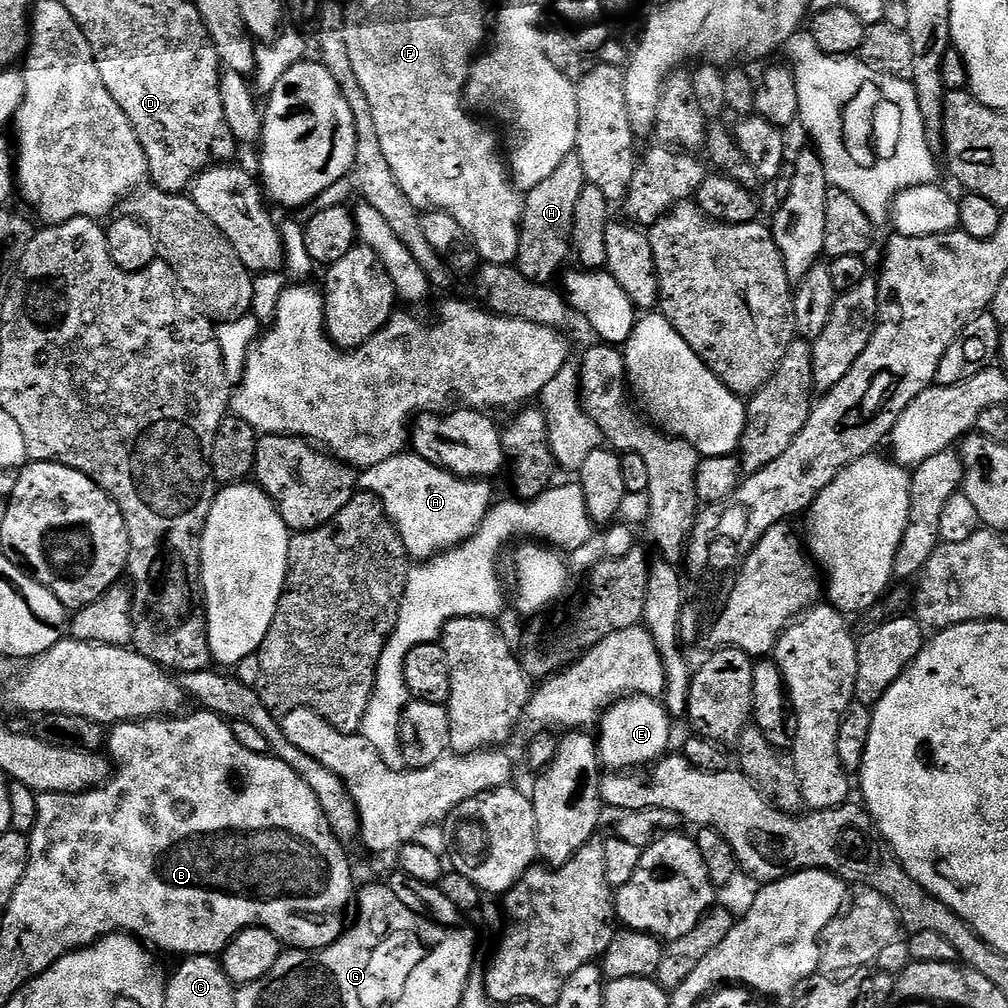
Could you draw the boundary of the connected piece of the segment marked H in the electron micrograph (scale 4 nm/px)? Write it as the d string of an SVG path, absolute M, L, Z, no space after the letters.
M573 154L565 158L562 166L558 166L558 170L550 174L550 178L527 189L524 196L524 222L514 264L530 282L551 285L552 279L565 271L564 263L572 256L574 209L585 183L582 162Z

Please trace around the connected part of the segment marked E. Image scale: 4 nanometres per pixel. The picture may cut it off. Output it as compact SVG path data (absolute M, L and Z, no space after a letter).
M629 694L615 701L598 721L601 765L608 770L631 770L655 764L671 749L668 747L672 744L672 724L673 717L659 699Z

